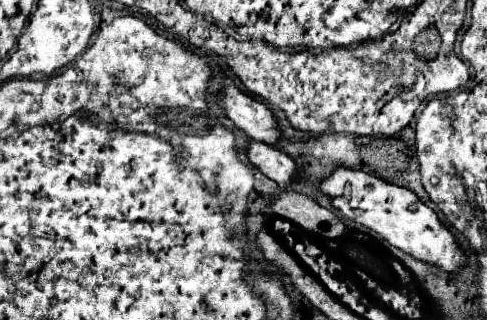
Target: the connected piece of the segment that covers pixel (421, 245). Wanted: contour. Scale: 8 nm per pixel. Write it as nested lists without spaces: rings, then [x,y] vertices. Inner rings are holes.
[[[337,167],[333,175],[321,183],[321,191],[331,197],[333,207],[343,213],[343,217],[379,233],[393,247],[409,253],[411,257],[435,265],[445,273],[457,273],[461,267],[467,265],[467,257],[457,245],[451,231],[439,221],[433,209],[417,199],[413,191],[385,183],[375,175],[345,167]]]

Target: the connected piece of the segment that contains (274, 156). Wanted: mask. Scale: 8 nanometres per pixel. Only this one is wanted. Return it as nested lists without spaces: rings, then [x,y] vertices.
[[[249,141],[247,155],[249,161],[257,165],[263,175],[267,175],[279,185],[279,189],[287,189],[287,185],[297,177],[297,163],[289,155],[281,153],[271,145]]]

